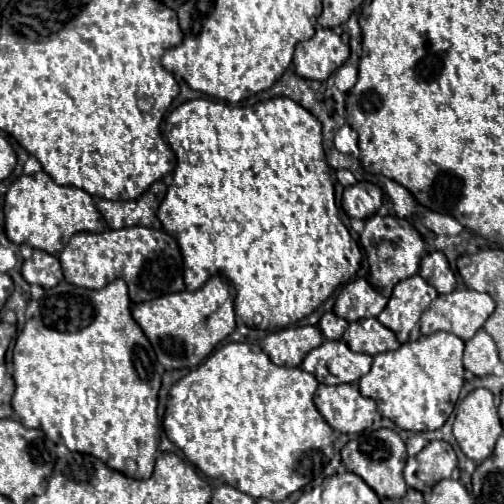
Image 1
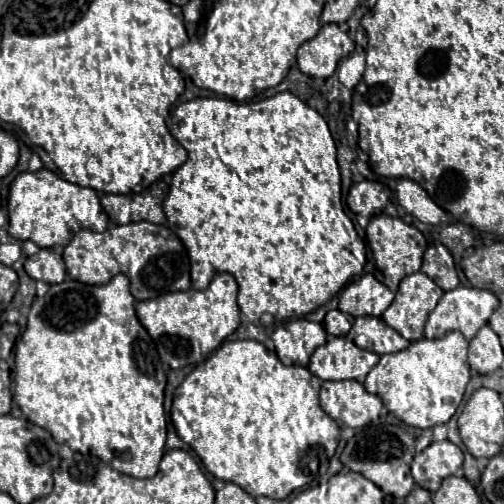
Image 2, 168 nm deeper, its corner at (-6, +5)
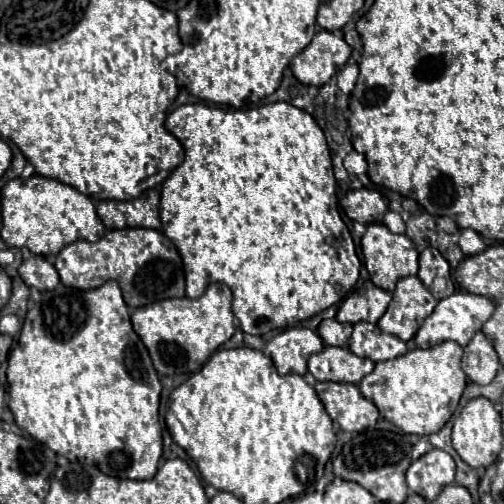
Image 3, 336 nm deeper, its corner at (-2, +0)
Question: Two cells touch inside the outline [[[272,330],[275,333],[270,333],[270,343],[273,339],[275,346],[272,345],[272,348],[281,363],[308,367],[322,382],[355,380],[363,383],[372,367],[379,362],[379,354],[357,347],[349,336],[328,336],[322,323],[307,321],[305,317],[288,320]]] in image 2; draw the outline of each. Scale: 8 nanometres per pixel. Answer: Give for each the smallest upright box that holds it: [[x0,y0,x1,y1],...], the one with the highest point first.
[[270,318,328,367],[308,336,379,383]]

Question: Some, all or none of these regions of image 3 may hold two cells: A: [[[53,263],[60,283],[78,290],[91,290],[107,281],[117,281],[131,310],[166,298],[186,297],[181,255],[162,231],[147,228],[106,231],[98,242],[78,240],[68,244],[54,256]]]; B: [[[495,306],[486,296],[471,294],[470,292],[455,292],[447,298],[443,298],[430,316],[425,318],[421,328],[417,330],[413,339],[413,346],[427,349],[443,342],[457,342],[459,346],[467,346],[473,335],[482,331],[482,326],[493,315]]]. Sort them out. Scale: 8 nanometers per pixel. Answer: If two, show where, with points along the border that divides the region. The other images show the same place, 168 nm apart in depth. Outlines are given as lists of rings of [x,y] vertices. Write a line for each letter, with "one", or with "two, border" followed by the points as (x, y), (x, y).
A: one
B: one

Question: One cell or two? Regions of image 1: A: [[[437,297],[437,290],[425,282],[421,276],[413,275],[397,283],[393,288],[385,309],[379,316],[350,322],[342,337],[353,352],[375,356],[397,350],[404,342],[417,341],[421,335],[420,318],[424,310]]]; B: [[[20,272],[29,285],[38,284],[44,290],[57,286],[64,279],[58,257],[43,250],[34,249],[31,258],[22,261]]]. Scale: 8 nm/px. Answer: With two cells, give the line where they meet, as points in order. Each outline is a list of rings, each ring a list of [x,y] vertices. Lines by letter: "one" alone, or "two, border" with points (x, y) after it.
A: two, border (376, 316), (389, 330), (400, 344)
B: one

